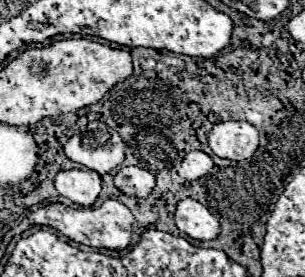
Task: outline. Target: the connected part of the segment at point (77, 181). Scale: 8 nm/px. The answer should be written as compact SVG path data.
M89 168L61 170L55 176L55 188L79 206L93 206L101 192L101 176Z

